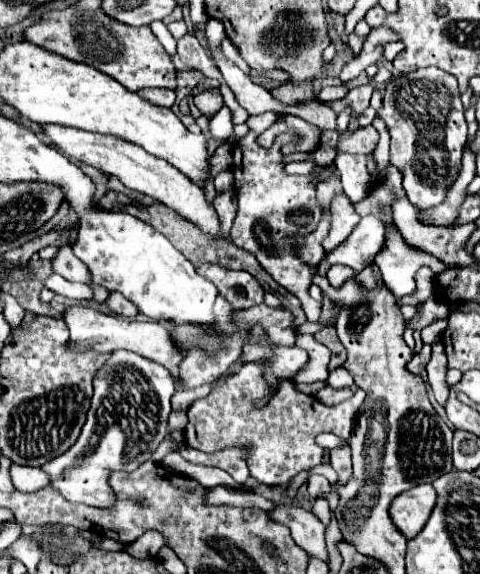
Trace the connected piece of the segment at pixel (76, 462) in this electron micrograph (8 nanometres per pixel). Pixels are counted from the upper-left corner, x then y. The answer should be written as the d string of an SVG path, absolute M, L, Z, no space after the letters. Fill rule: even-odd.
M112 352L112 358L94 378L92 406L76 444L68 452L40 466L40 470L50 476L48 486L56 488L64 498L68 498L68 502L110 508L116 502L108 484L110 472L132 472L152 458L154 450L166 436L168 414L172 412L170 398L174 390L176 386L172 376L168 376L168 370L160 368L154 360L136 356L136 352ZM120 426L128 426L128 436Z

